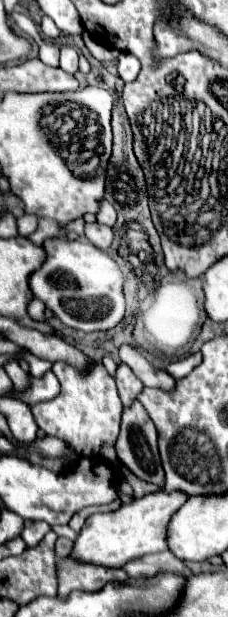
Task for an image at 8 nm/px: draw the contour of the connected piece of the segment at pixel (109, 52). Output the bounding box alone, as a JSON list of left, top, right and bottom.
[82,33,121,62]

